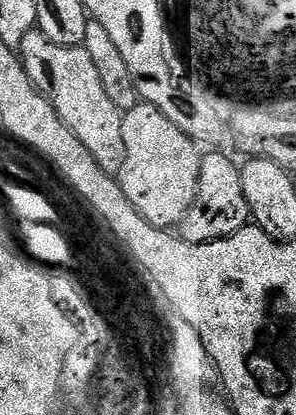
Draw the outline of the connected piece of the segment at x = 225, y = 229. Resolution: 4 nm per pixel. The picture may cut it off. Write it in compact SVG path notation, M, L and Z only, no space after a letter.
M223 151L208 153L211 154L208 157L206 154L199 163L199 190L195 202L181 222L181 236L191 245L233 235L252 220L249 203L245 203L245 195L241 191L240 166L234 165Z

